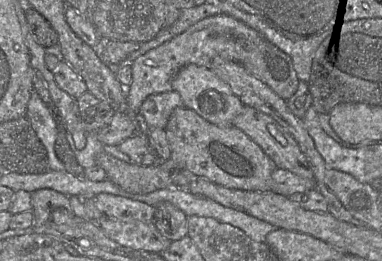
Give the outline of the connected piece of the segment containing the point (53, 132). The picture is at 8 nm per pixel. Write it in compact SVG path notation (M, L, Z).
M33 91L27 104L25 117L46 150L48 169L57 172L65 170L64 164L59 160L55 152L59 123L57 126L57 113L53 106L45 104L37 92Z

